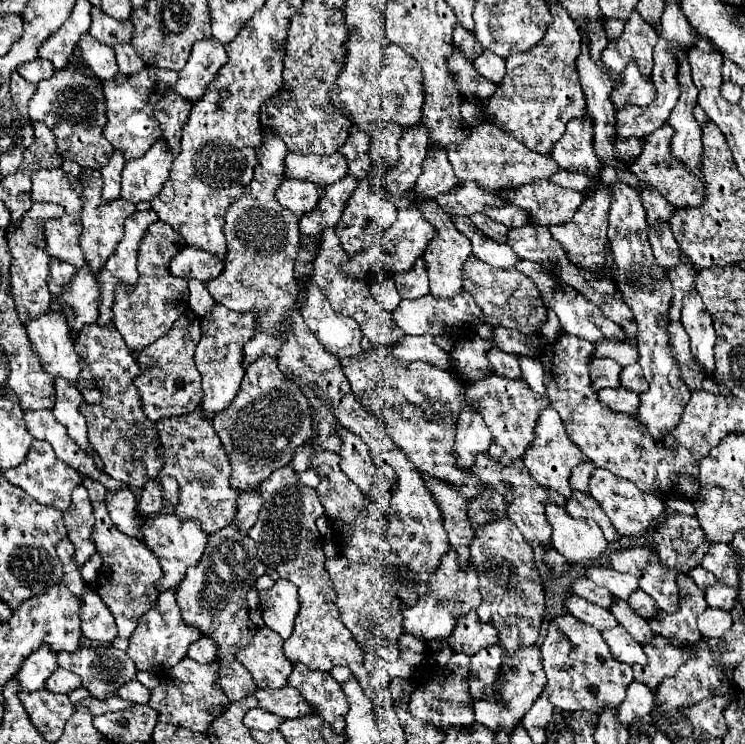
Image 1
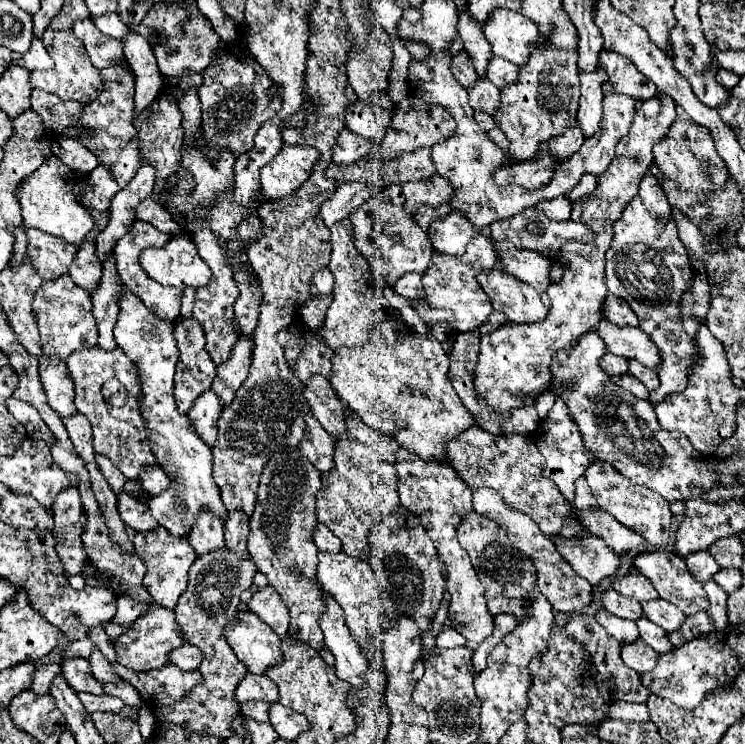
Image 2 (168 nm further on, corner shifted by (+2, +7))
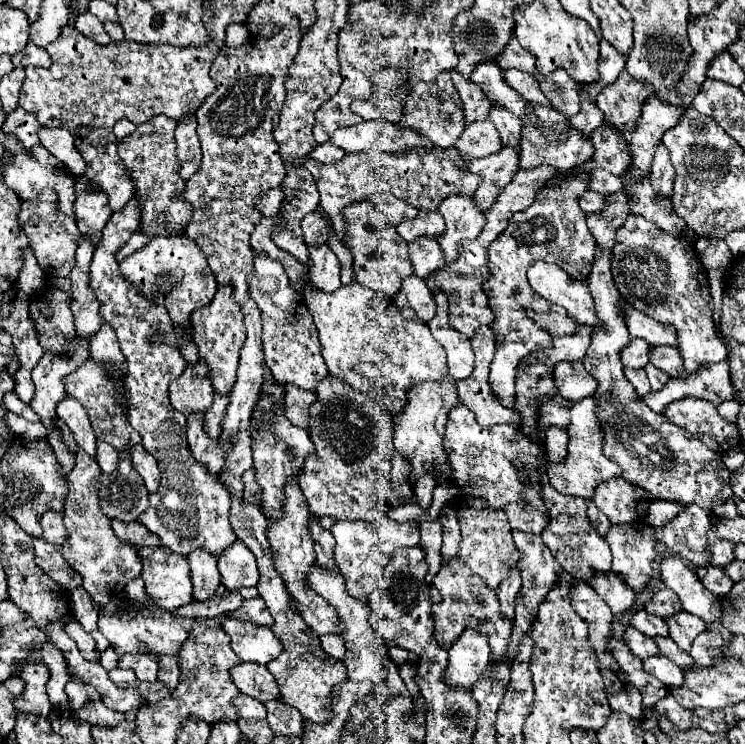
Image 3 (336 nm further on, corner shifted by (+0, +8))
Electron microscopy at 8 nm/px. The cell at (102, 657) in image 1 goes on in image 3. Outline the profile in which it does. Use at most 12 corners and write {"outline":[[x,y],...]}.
{"outline":[[75,681],[65,685],[73,711],[85,701],[99,699],[93,685]]}

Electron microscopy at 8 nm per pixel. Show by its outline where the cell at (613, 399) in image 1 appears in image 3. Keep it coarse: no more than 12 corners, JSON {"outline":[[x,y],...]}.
{"outline":[[625,369],[639,397],[651,391],[643,369]]}

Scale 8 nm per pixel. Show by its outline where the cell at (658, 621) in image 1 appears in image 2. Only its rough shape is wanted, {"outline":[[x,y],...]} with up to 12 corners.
{"outline":[[706,611],[687,616],[683,626],[669,634],[673,646],[713,632]]}

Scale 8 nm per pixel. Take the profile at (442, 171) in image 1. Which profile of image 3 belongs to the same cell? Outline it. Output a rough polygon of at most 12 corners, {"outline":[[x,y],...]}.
{"outline":[[419,209],[417,217],[397,225],[411,243],[419,235],[445,231],[439,209]]}

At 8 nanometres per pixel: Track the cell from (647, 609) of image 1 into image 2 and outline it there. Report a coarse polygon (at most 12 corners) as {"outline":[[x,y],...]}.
{"outline":[[667,600],[643,602],[643,614],[667,634],[685,614]]}

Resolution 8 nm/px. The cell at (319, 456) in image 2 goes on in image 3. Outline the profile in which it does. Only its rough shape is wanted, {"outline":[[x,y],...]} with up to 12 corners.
{"outline":[[289,385],[285,417],[309,431],[309,407],[315,393]]}

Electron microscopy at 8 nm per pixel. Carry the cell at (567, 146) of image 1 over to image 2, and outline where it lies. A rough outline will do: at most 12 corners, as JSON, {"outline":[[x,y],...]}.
{"outline":[[599,66],[579,74],[577,122],[585,136],[599,130],[603,114],[601,86],[607,72]]}

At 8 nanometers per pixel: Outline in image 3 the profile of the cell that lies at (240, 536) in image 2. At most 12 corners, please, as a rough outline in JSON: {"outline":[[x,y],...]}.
{"outline":[[243,541],[229,545],[217,561],[229,589],[255,587],[259,571]]}

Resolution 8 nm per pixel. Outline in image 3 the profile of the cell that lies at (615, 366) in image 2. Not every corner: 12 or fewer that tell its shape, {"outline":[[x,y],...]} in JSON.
{"outline":[[631,339],[621,351],[623,367],[649,363],[647,341]]}

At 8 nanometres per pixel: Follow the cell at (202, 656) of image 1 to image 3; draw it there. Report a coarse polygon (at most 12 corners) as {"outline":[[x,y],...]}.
{"outline":[[177,655],[159,659],[159,679],[177,687],[181,667]]}

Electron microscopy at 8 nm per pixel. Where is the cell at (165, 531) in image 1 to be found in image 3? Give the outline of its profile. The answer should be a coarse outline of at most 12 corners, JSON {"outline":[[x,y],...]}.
{"outline":[[141,547],[141,579],[153,603],[193,601],[189,561],[167,547]]}

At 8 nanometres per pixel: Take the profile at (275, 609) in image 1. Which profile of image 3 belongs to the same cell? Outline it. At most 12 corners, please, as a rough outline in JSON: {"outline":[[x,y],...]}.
{"outline":[[261,597],[245,601],[231,613],[237,619],[273,627],[273,617]]}

